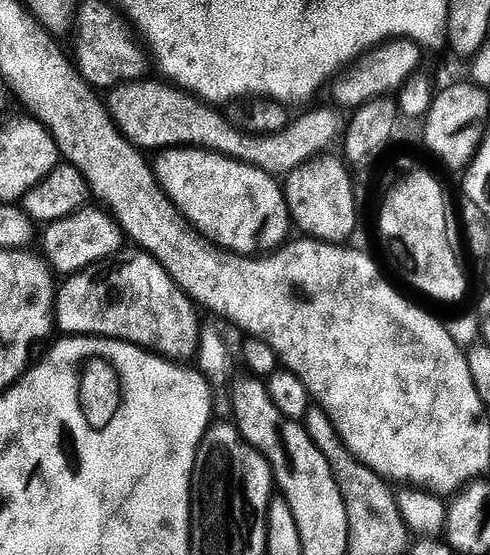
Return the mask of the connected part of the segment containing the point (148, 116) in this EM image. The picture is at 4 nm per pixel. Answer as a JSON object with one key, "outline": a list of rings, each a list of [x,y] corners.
{"outline":[[[148,81],[126,82],[106,94],[106,105],[112,122],[133,146],[144,152],[163,152],[169,148],[211,150],[267,174],[287,176],[293,174],[299,166],[304,166],[321,155],[324,152],[322,150],[339,137],[334,128],[342,128],[342,118],[336,111],[318,108],[301,118],[293,117],[279,134],[243,134],[216,111],[219,109],[163,81]]]}

